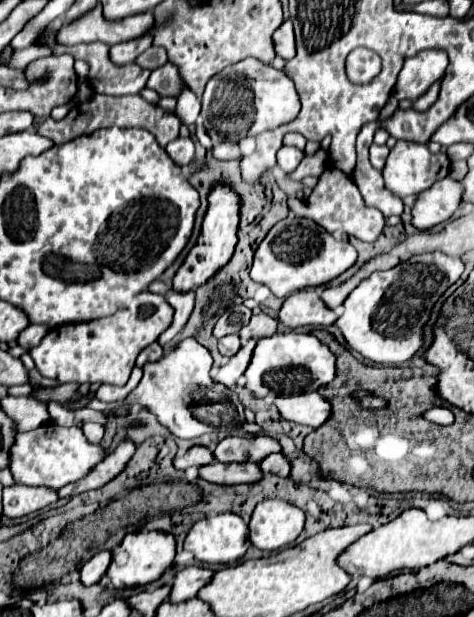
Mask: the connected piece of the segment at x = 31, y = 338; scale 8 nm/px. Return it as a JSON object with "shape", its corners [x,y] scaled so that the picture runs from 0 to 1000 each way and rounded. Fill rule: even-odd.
{"shape":[[[61,527],[57,536],[49,536],[49,543],[40,543],[36,553],[44,562],[65,566],[65,562],[78,562],[86,556],[86,549],[99,543],[99,536],[103,536],[99,527]]]}

